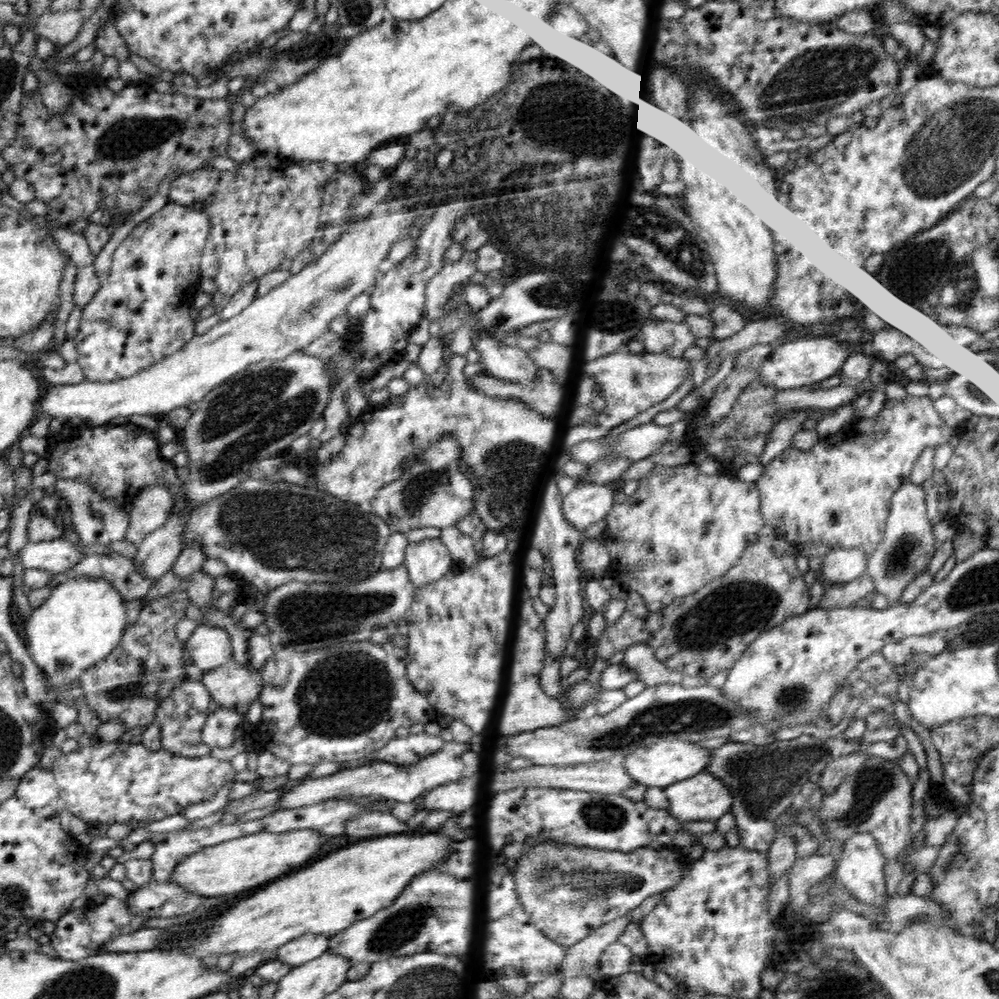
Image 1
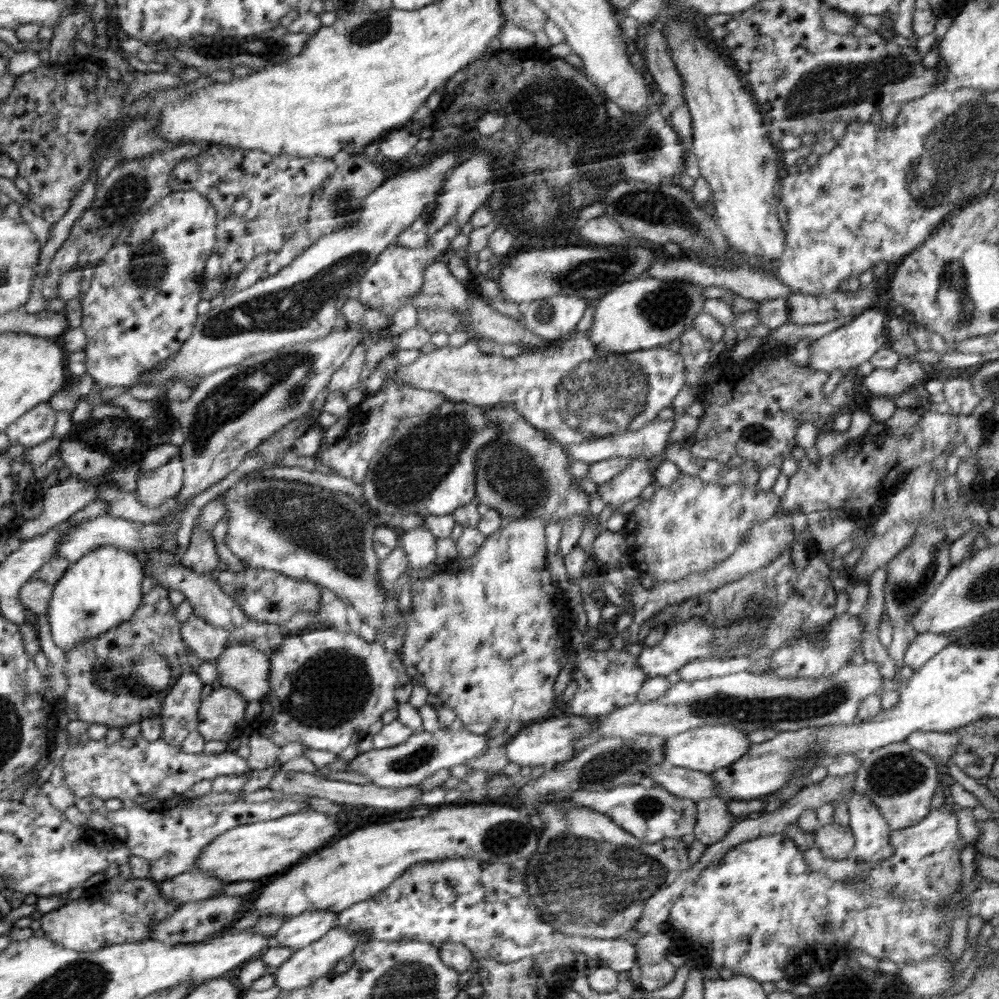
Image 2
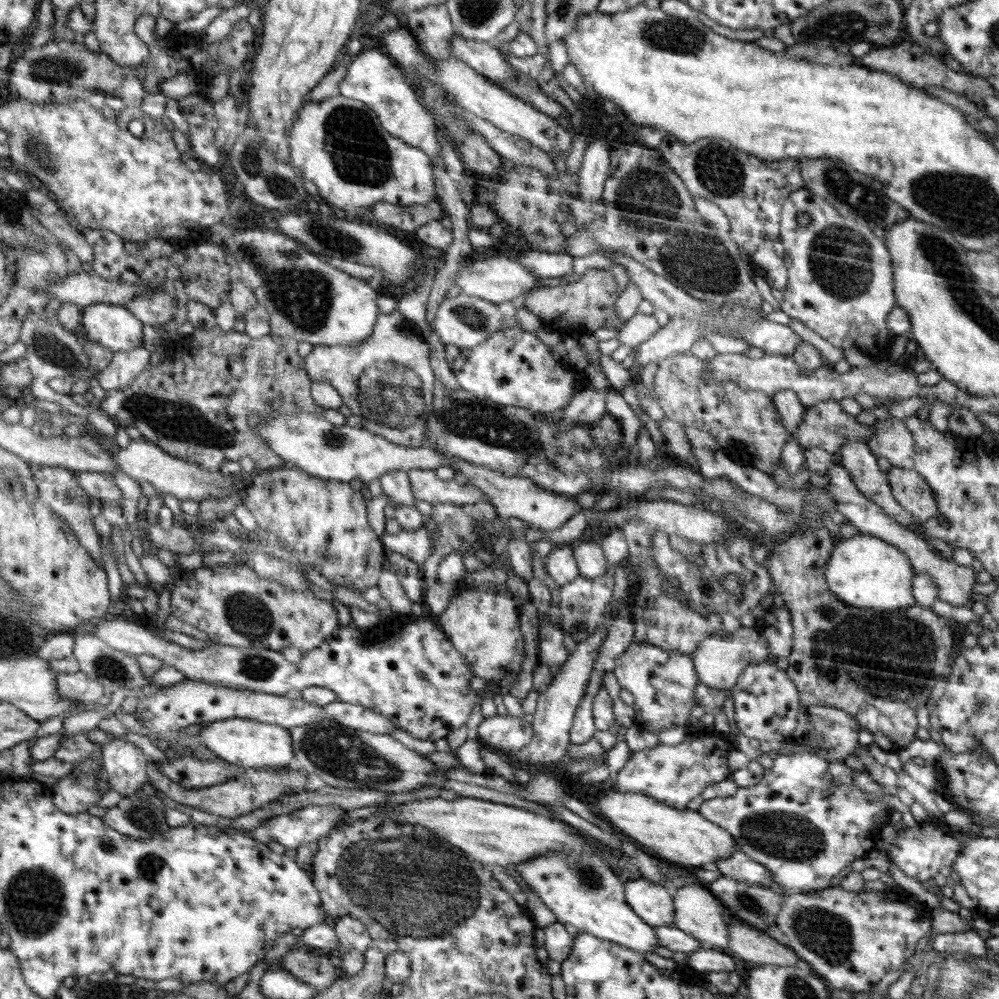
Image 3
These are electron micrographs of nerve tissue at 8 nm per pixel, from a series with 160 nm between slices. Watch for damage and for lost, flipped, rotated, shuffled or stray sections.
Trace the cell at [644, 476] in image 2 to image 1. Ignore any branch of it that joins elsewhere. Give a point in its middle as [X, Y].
[588, 503]

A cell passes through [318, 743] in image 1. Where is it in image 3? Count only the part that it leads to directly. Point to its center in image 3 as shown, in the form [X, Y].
[662, 685]

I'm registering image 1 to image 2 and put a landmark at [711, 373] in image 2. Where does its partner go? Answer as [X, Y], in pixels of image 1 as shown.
[688, 379]

